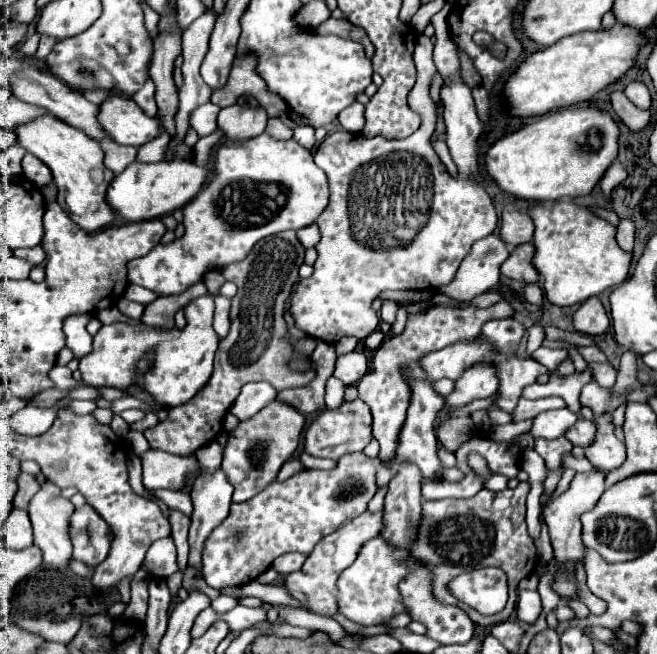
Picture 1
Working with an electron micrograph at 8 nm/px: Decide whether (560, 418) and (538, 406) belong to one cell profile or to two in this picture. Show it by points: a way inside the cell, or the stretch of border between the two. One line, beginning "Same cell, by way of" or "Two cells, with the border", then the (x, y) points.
Two cells, with the border (534, 420), (534, 418), (537, 417), (537, 415), (540, 415), (545, 411), (555, 410), (558, 408), (565, 408), (566, 406)

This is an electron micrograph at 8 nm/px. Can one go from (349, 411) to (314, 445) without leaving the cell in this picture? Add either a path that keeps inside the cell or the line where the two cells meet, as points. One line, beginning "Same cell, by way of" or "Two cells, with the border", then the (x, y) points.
Same cell, by way of (338, 433)

